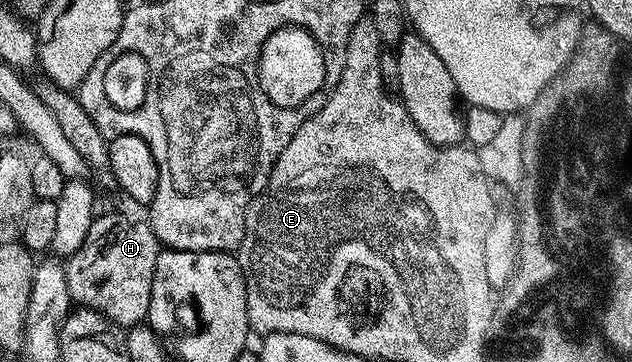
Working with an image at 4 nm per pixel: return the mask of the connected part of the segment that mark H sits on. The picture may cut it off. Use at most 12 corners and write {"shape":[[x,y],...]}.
{"shape":[[93,217],[64,271],[77,307],[121,328],[150,308],[160,241]]}

